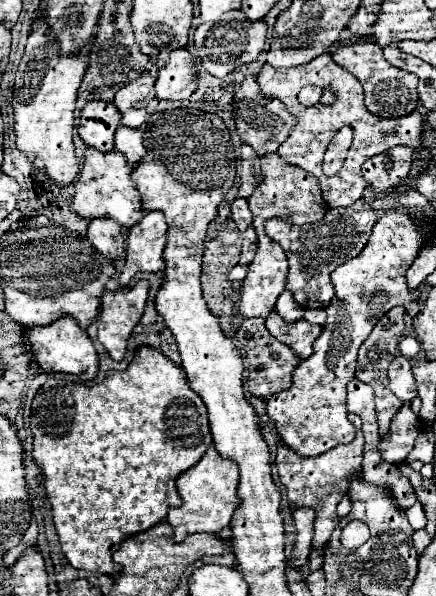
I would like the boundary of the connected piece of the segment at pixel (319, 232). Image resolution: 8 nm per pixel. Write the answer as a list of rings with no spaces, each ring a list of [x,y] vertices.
[[[366,199],[356,201],[350,207],[330,209],[322,221],[308,225],[286,225],[278,219],[266,221],[266,233],[282,245],[286,255],[290,257],[290,271],[286,287],[292,291],[294,299],[302,307],[326,307],[334,295],[330,273],[356,257],[366,245],[370,231],[378,219],[378,211]]]

